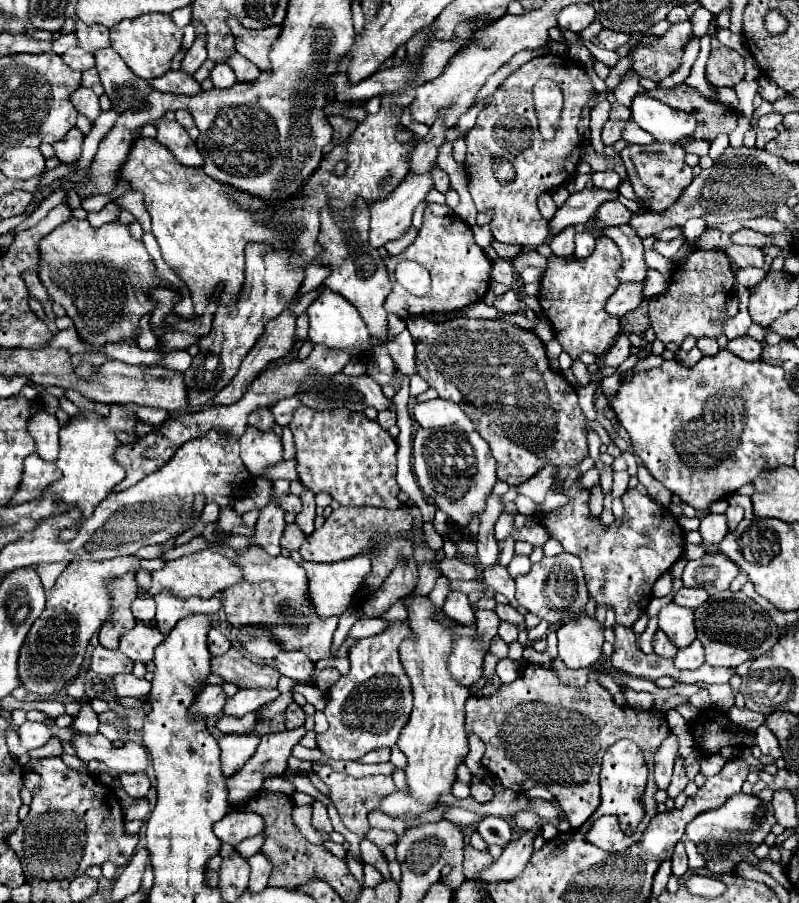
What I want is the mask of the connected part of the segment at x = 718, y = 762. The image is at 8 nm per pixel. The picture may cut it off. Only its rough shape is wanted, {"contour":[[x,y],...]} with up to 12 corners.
{"contour":[[719,754],[705,756],[701,762],[701,772],[709,776],[725,766]]}

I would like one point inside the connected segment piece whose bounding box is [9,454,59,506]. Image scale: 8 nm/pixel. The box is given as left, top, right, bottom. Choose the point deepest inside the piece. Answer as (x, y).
(38, 474)

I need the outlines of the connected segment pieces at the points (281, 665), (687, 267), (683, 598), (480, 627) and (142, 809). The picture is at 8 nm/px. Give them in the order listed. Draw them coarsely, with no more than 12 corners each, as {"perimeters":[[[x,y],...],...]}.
{"perimeters":[[[279,652],[273,666],[303,682],[313,672],[313,662],[303,652]],[[695,248],[649,300],[657,340],[723,334],[733,274]],[[681,588],[673,604],[697,608],[709,598],[701,588]],[[477,610],[477,636],[489,644],[497,634],[499,616],[491,610]],[[139,802],[125,808],[125,820],[145,820],[149,804]]]}

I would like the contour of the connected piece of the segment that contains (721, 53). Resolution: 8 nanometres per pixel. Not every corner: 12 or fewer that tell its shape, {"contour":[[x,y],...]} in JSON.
{"contour":[[711,38],[707,80],[735,86],[745,76],[743,56]]}

